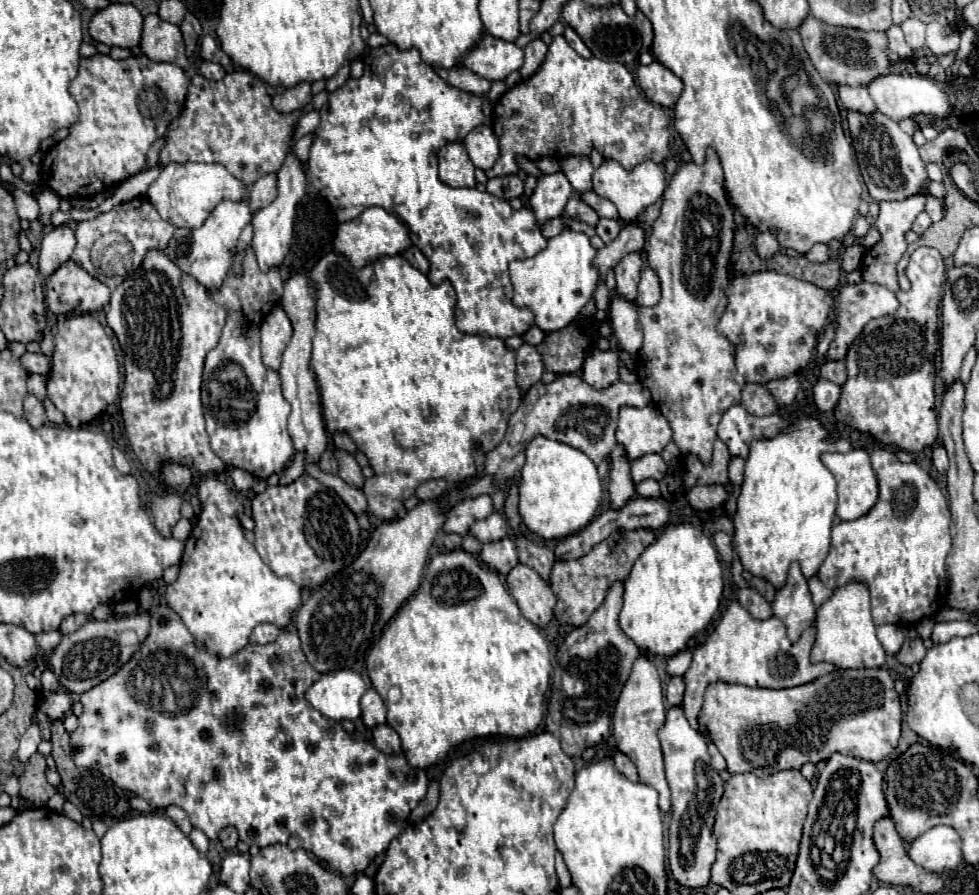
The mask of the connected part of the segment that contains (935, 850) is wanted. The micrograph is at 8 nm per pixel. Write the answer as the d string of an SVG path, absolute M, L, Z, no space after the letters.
M935 826L911 844L909 858L927 872L951 872L963 860L961 838L949 826Z

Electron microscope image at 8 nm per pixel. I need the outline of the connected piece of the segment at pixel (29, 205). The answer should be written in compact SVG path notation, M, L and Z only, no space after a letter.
M15 188L15 190L13 190L13 198L15 198L17 212L19 212L19 216L21 216L23 220L33 222L33 220L39 216L39 206L37 206L37 202L35 202L33 196L29 196L29 194L25 194L23 190Z

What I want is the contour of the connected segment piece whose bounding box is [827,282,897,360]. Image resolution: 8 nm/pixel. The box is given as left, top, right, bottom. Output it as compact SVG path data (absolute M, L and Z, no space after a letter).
M859 282L859 284L845 284L839 294L837 294L837 316L839 316L839 326L835 332L835 338L829 346L827 358L831 360L843 360L847 354L847 348L851 346L851 342L855 340L855 336L859 336L859 332L863 330L863 326L879 316L885 314L893 314L897 310L897 298L891 290L879 286L879 284L869 284L869 282Z

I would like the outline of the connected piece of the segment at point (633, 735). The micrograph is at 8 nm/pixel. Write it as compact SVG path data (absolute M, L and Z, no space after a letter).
M639 656L633 664L631 676L627 684L621 690L621 696L617 700L615 712L613 712L613 736L617 740L619 752L623 752L637 768L639 780L659 792L659 810L665 816L671 816L671 792L669 784L665 780L665 770L663 770L663 754L661 754L661 744L657 738L657 730L665 722L665 700L661 692L661 680L657 674L657 668L653 666L647 656Z

